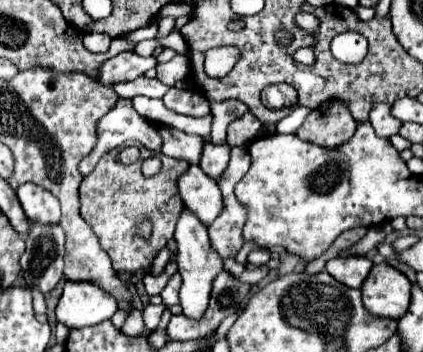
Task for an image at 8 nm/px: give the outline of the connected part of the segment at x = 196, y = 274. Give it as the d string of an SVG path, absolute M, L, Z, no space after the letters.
M183 210L177 230L175 230L175 242L177 242L177 264L179 264L179 274L181 274L181 290L179 290L179 304L183 308L183 314L193 320L201 320L207 304L209 304L209 294L211 294L211 282L213 278L223 270L221 256L215 252L215 248L209 242L207 228L189 214L189 210Z

